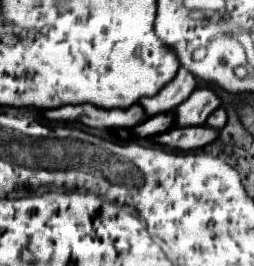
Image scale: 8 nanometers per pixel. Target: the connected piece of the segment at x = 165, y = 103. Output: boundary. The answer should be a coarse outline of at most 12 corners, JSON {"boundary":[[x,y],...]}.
{"boundary":[[181,68],[155,96],[139,100],[147,116],[173,112],[197,88]]}

